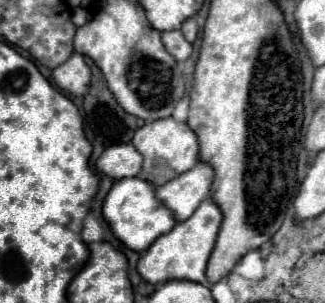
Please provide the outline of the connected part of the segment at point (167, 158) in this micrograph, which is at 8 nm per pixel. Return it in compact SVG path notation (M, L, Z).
M172 117L158 119L158 121L142 125L134 133L132 145L144 157L144 163L142 163L144 179L150 181L154 187L160 187L166 181L172 181L174 177L192 169L198 161L198 139L196 139L196 135L192 133L192 129L186 123L178 123Z

